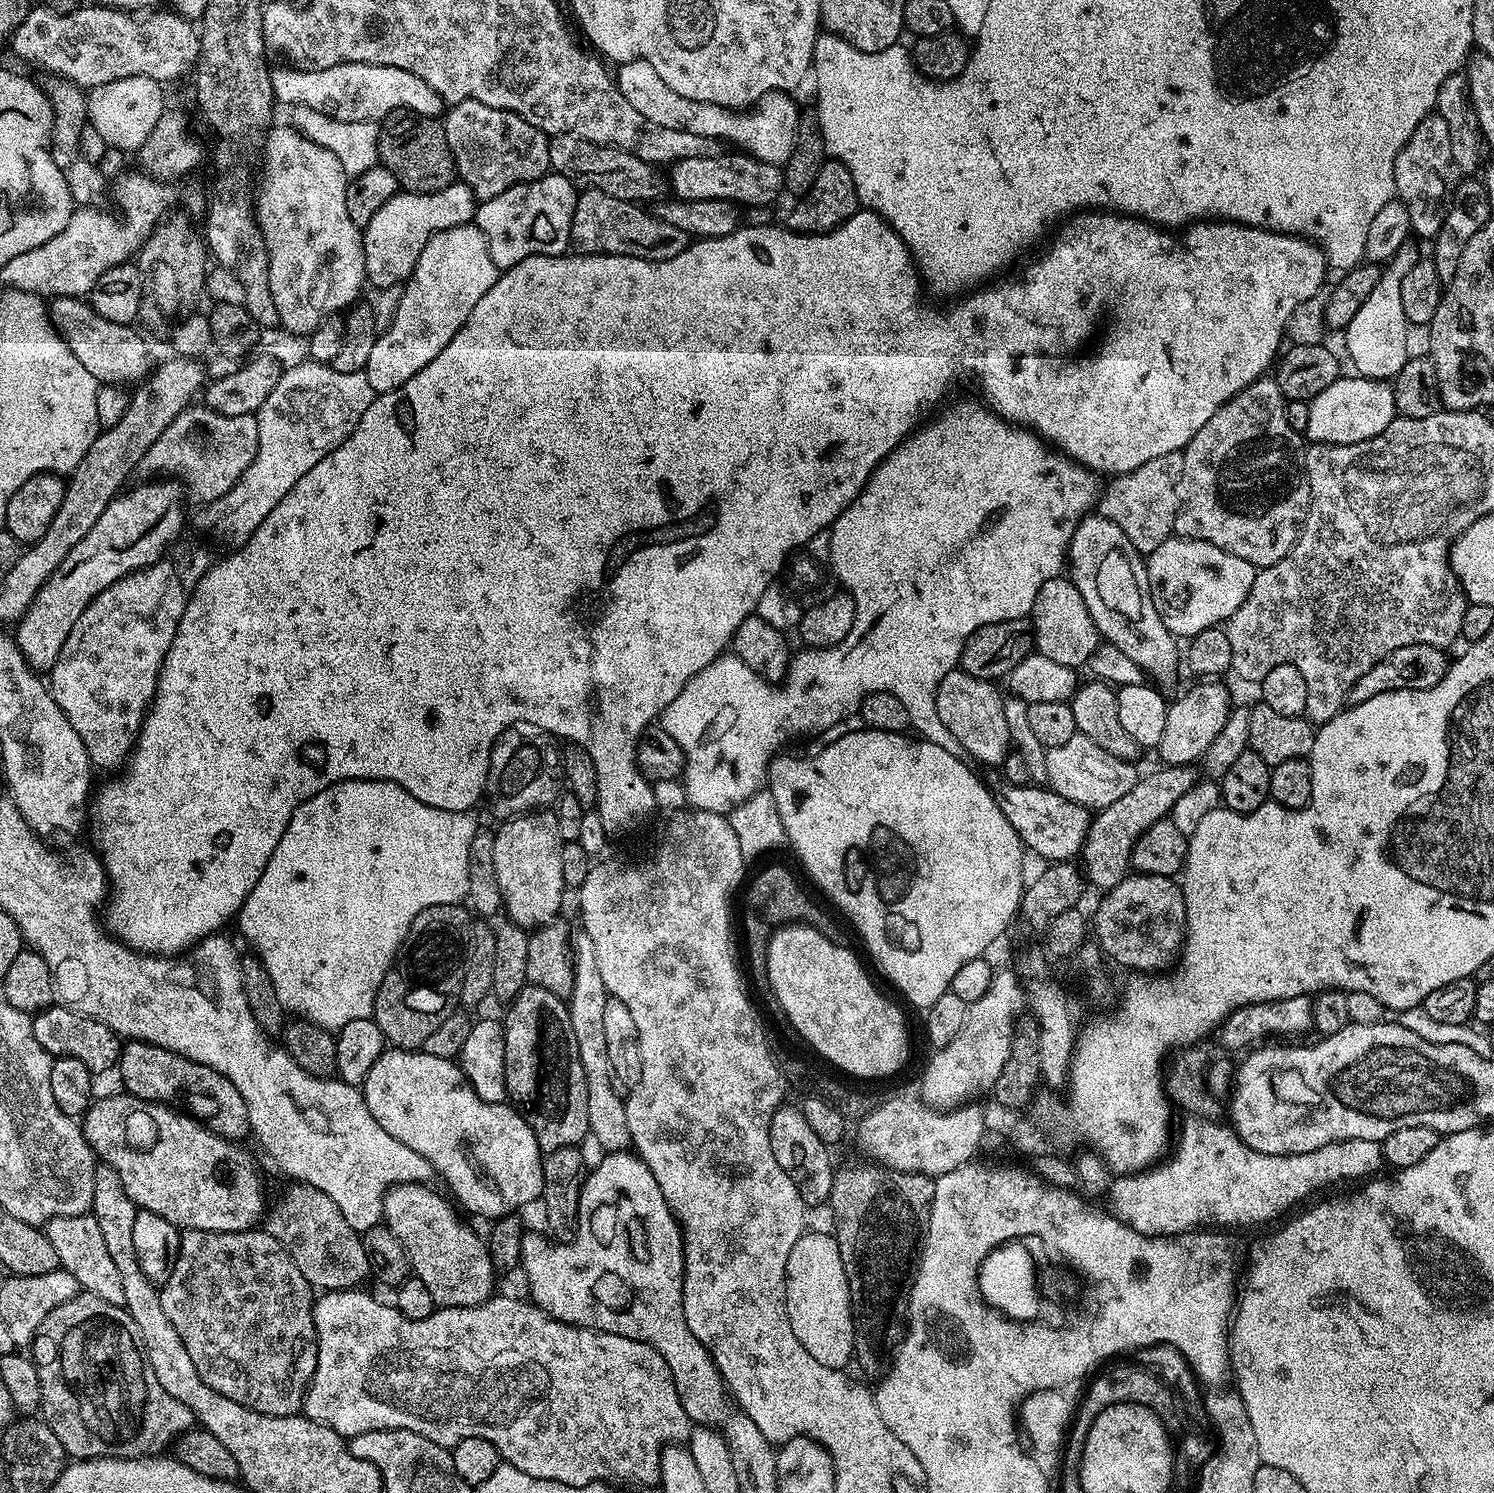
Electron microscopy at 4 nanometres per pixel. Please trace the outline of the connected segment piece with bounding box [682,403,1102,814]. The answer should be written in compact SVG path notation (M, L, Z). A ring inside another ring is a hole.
M956 404L948 408L937 420L928 425L917 427L872 471L868 484L856 496L854 503L843 512L830 529L830 558L827 563L832 572L844 583L843 591L851 595L856 613L854 626L842 642L832 648L808 648L791 657L788 665L788 675L779 686L770 686L769 681L759 676L754 670L736 672L736 664L720 664L720 672L712 672L712 680L704 680L704 712L710 712L704 720L704 732L698 742L704 742L704 752L712 752L712 760L692 760L690 752L684 752L684 770L682 783L688 795L688 804L693 809L702 812L729 813L737 805L747 802L750 797L761 791L770 780L770 761L772 755L783 744L796 740L799 736L819 737L822 732L829 730L836 722L855 713L861 702L875 692L889 692L906 706L908 723L913 729L917 728L923 739L929 740L934 746L942 746L950 754L963 757L965 751L956 741L954 734L942 726L942 718L938 718L936 695L938 686L946 674L957 671L962 650L966 642L982 626L990 626L994 622L1025 618L1031 613L1034 602L1038 598L1038 590L1046 586L1054 577L1061 575L1066 568L1068 544L1072 540L1074 530L1085 516L1097 507L1102 496L1102 484L1099 484L1097 473L1091 468L1083 468L1077 460L1071 460L1063 452L1049 446L1035 432L1010 424L997 416L991 408L980 404Z

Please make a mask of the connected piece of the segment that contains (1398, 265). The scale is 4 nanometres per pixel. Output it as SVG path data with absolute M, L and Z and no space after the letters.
M1412 242L1404 244L1396 254L1383 265L1378 286L1362 302L1358 314L1350 318L1350 326L1343 329L1344 348L1352 359L1355 375L1365 376L1367 380L1391 381L1406 366L1410 358L1408 352L1408 331L1410 325L1402 310L1402 278L1410 271L1418 259Z

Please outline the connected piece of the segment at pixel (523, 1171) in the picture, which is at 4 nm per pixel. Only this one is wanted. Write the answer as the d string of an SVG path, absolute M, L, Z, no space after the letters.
M385 1047L378 1062L370 1066L362 1091L374 1122L390 1138L398 1138L402 1146L422 1154L433 1171L444 1176L447 1191L465 1213L511 1216L543 1197L544 1156L534 1130L511 1103L482 1102L455 1059Z

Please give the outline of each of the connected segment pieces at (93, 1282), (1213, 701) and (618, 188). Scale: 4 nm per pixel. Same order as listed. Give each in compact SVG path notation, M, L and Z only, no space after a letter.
M90 1214L59 1216L43 1225L43 1230L50 1238L54 1251L58 1253L60 1268L74 1274L74 1278L80 1283L85 1293L102 1298L114 1305L123 1305L122 1278L114 1267L114 1258L110 1258L110 1250L106 1250L102 1230L94 1217Z
M1198 682L1189 692L1184 692L1168 705L1166 714L1166 730L1162 730L1162 738L1158 751L1165 765L1192 766L1196 759L1203 757L1208 747L1222 734L1222 726L1226 726L1228 713L1234 707L1234 701L1228 697L1226 689L1220 682Z
M553 136L549 139L550 169L555 175L566 178L577 189L593 188L610 194L610 198L622 198L633 202L645 202L660 188L660 176L653 165L634 158L621 148L612 148L608 144L595 144L577 136Z

